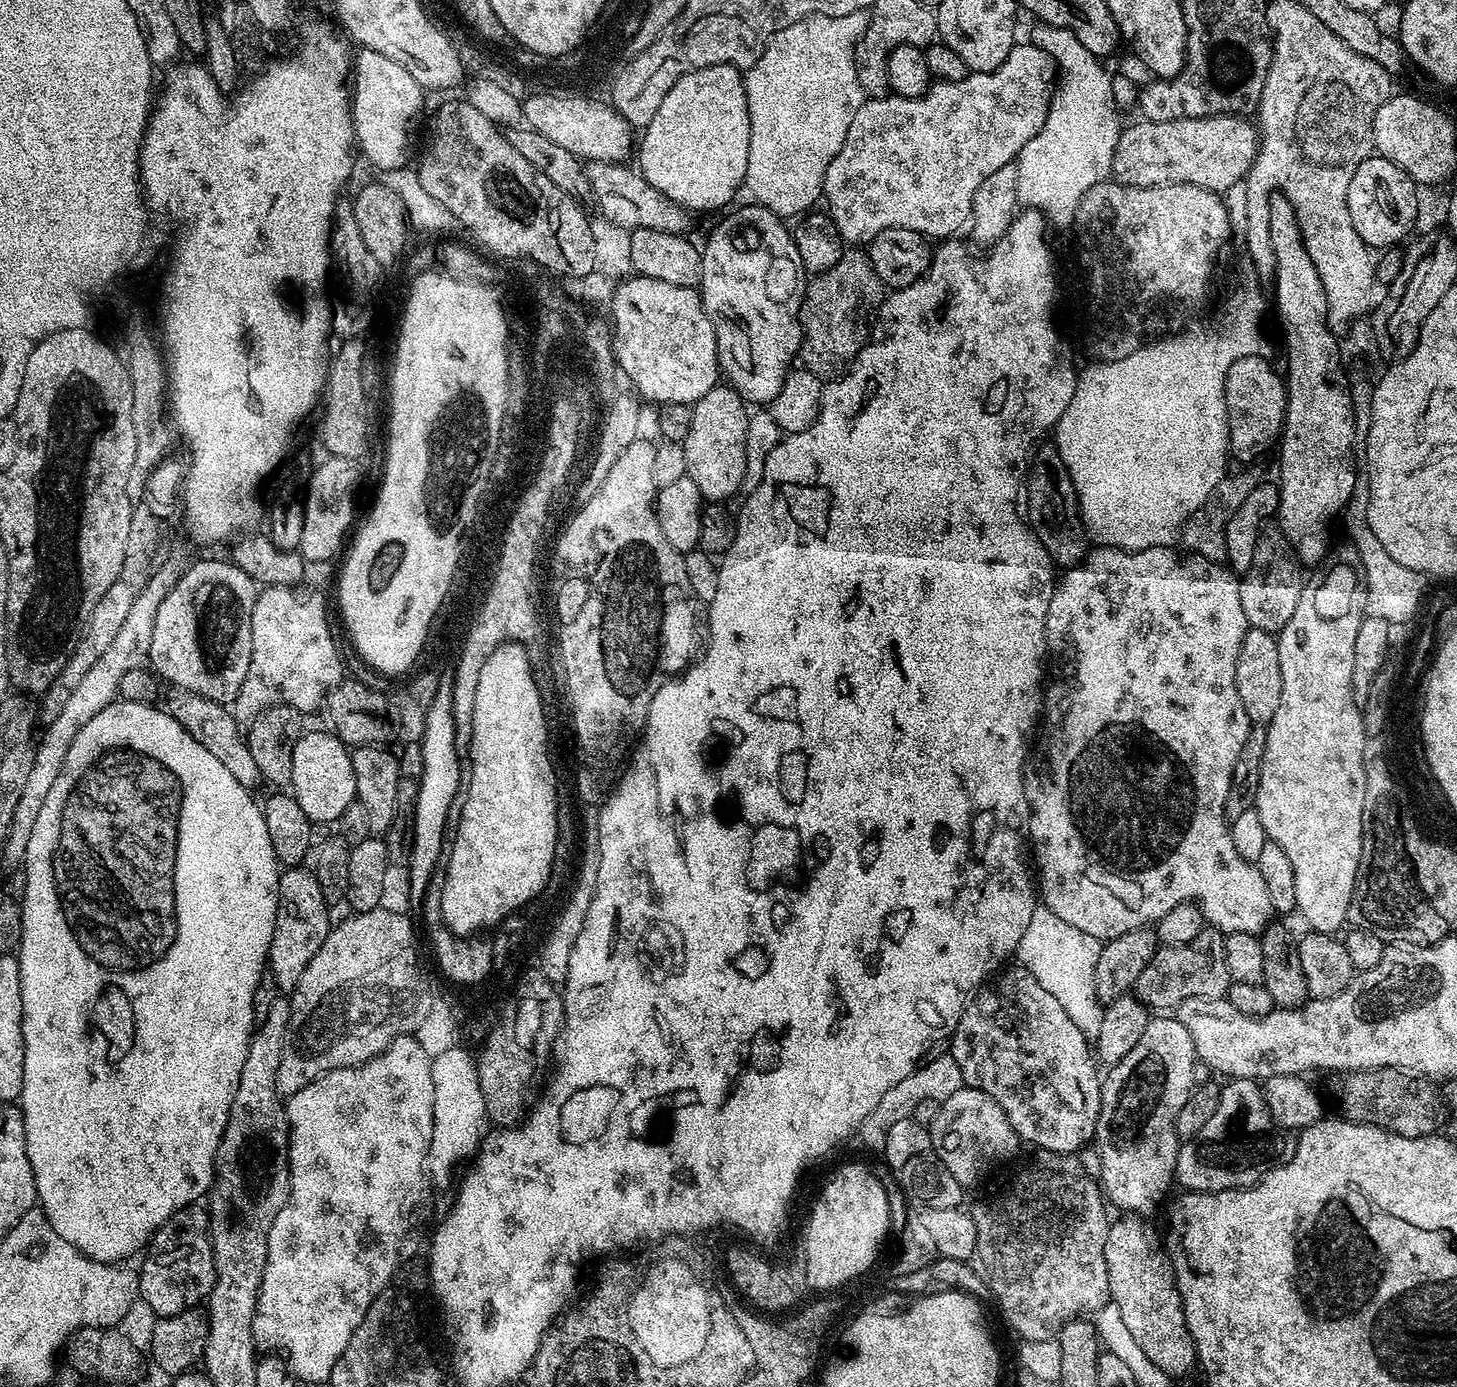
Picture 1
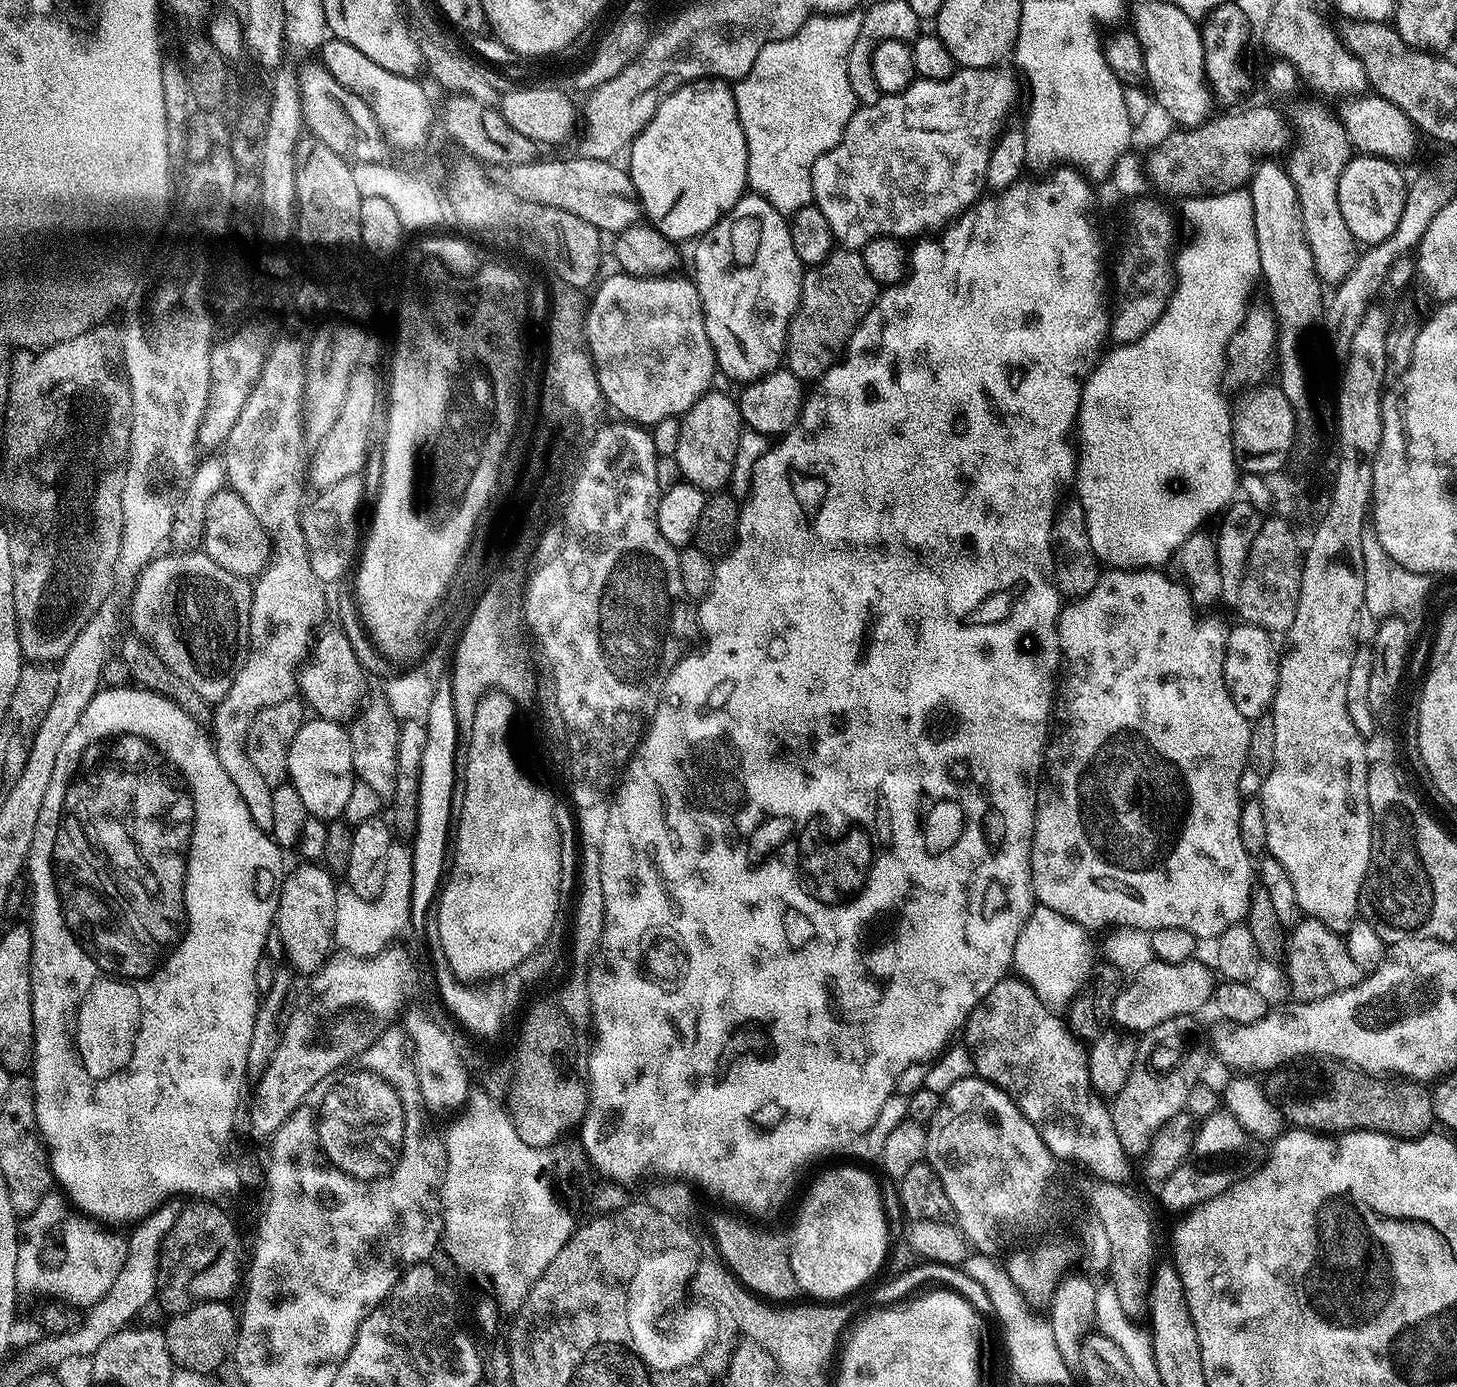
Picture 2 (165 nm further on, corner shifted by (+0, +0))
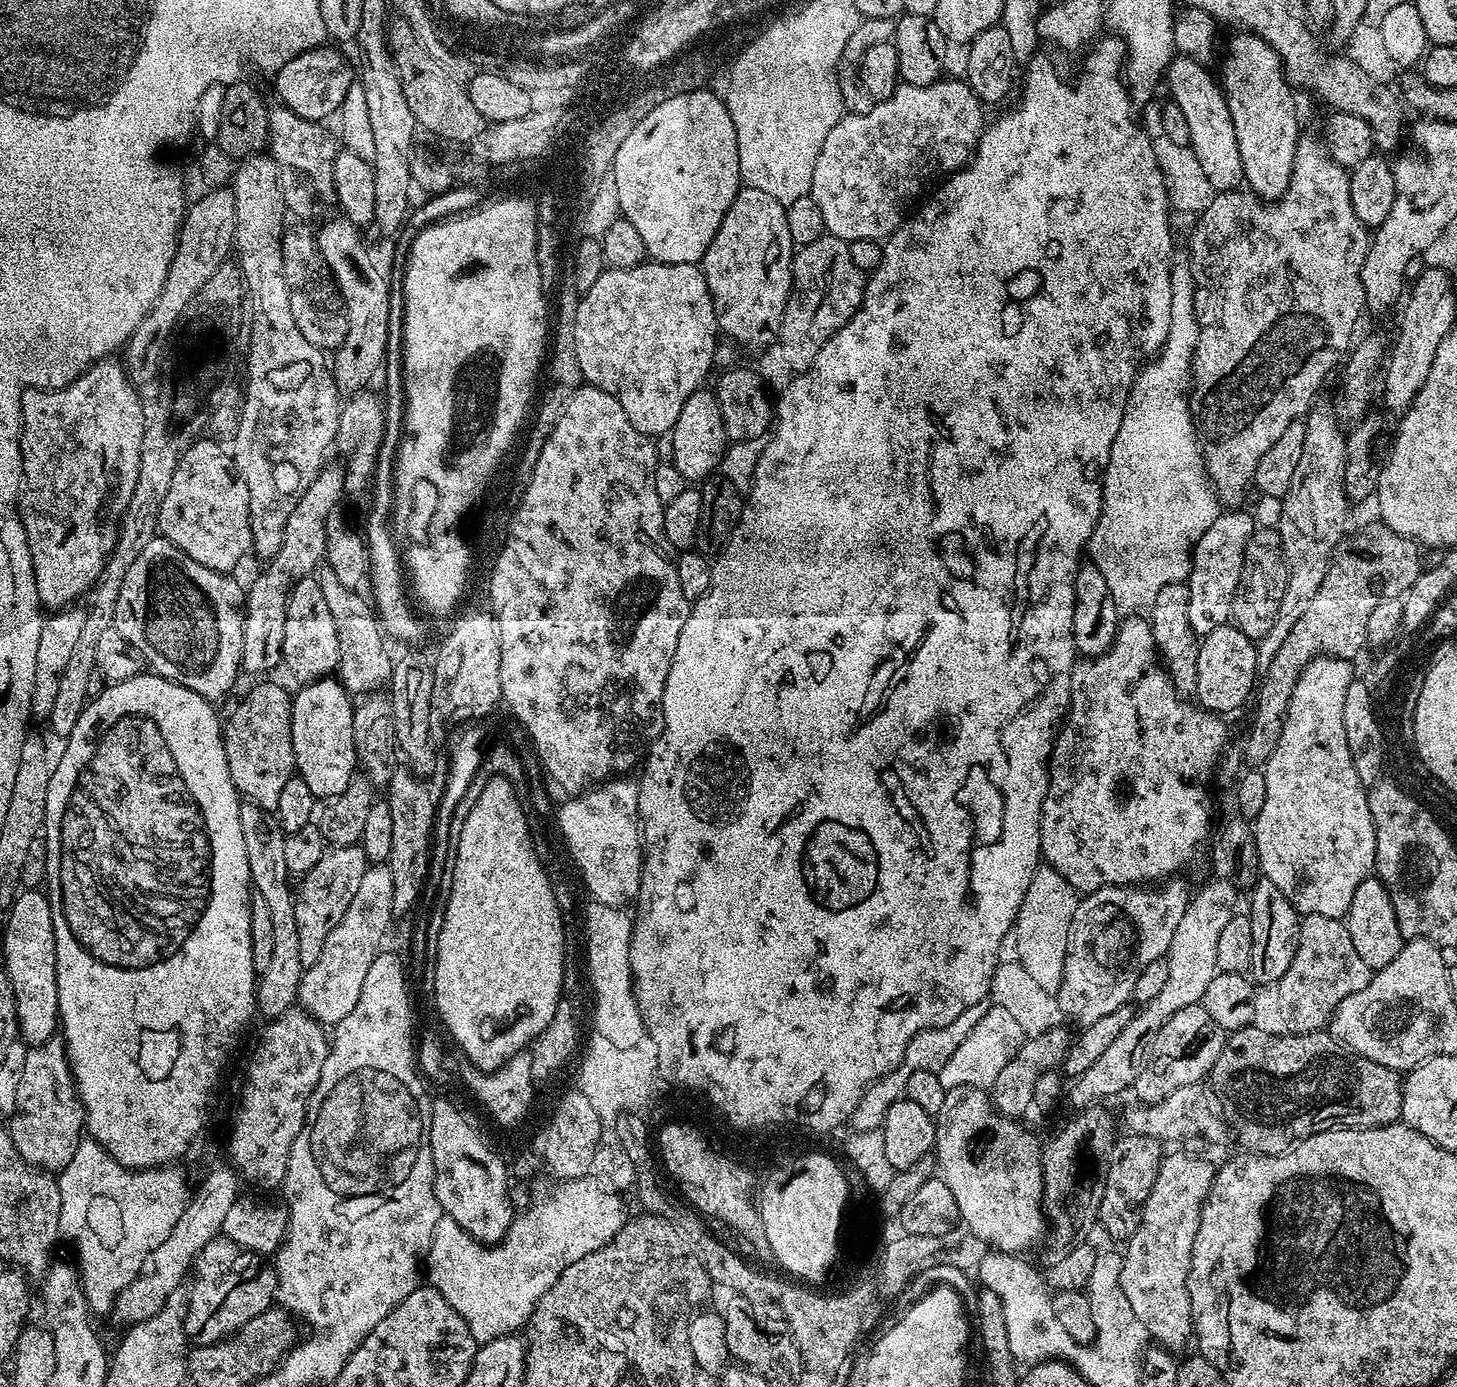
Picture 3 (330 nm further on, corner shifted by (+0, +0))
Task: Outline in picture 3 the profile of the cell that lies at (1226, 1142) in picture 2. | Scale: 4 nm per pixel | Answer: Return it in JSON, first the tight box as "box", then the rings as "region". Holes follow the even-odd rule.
{"box":[1122,1150,1216,1352],"region":[[[1181,1150],[1173,1156],[1165,1155],[1160,1161],[1158,1178],[1150,1186],[1150,1198],[1146,1198],[1138,1230],[1123,1249],[1122,1290],[1126,1302],[1134,1310],[1138,1322],[1146,1326],[1149,1337],[1159,1347],[1170,1352],[1182,1350],[1194,1336],[1192,1307],[1188,1293],[1188,1275],[1194,1250],[1194,1234],[1198,1234],[1198,1222],[1206,1198],[1216,1180],[1216,1168],[1199,1155]]]}

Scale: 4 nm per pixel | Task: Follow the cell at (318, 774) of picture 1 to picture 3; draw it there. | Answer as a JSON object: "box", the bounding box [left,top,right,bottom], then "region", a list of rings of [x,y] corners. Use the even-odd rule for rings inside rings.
{"box":[292,678,358,802],"region":[[[336,678],[305,684],[292,698],[292,737],[296,772],[310,786],[310,794],[327,802],[342,794],[357,775],[358,761],[354,746],[353,697]]]}

